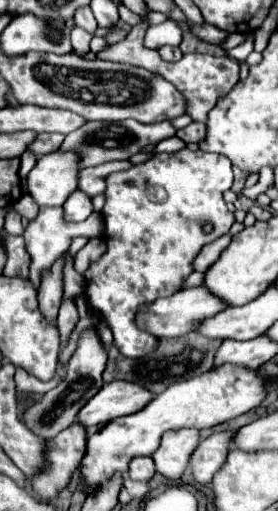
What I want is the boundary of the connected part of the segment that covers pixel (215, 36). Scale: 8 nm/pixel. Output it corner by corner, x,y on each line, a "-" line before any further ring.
190,25
190,29
192,29
192,33
198,35
200,39
210,41
210,43
216,43
216,45
220,45
220,43
224,41
224,37
228,35
228,33
224,33
224,31
218,31
218,27
210,27
210,25
202,25
202,27

